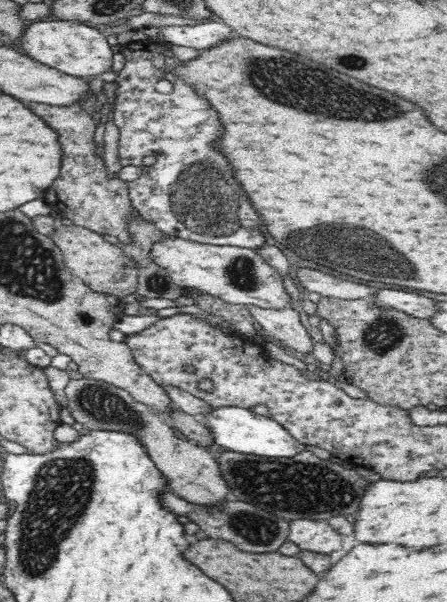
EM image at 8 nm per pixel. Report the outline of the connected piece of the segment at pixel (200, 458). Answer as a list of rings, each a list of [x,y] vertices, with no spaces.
[[[74,374],[65,388],[65,395],[66,407],[70,408],[72,418],[82,424],[84,431],[116,432],[130,435],[132,440],[136,440],[158,469],[164,487],[168,486],[166,489],[175,495],[196,504],[231,496],[231,491],[218,472],[216,456],[193,440],[178,438],[174,426],[159,409],[138,402],[123,388],[94,377],[77,377]]]

